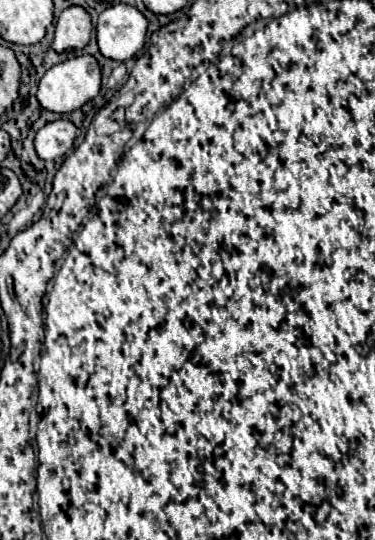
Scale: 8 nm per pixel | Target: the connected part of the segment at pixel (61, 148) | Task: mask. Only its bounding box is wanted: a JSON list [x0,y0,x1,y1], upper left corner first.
[35,119,77,159]

